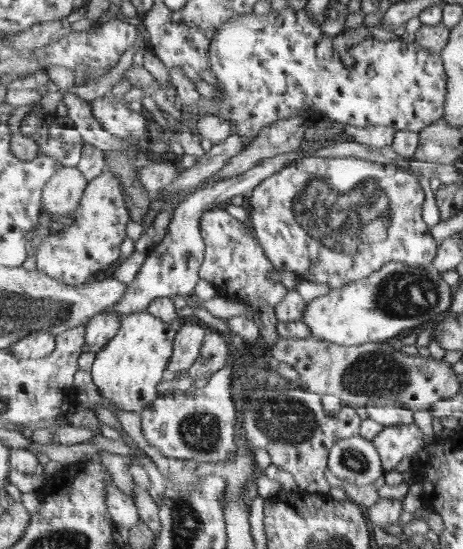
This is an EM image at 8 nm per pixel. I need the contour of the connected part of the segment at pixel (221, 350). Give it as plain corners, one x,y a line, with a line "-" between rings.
209,329
196,364
188,370
189,377
210,379
213,374
226,366
228,356
230,356
230,350
226,339
219,332

